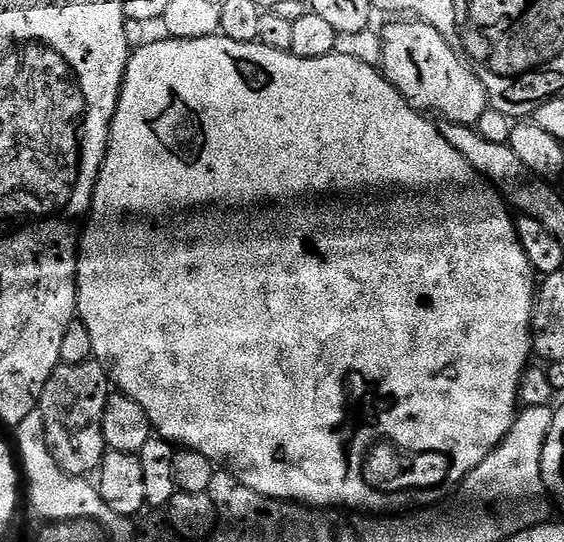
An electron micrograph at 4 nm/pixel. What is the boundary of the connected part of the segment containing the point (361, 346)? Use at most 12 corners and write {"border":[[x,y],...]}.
{"border":[[131,52],[76,256],[119,394],[396,513],[538,276],[383,70]]}

